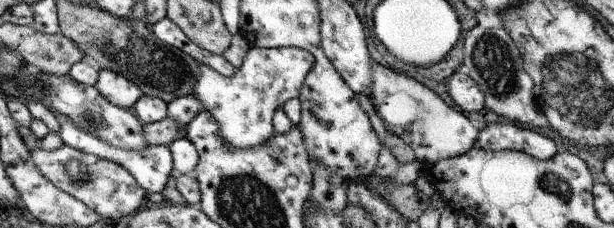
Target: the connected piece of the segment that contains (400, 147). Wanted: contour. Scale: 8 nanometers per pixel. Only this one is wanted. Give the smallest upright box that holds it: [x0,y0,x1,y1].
[355,93,418,163]

